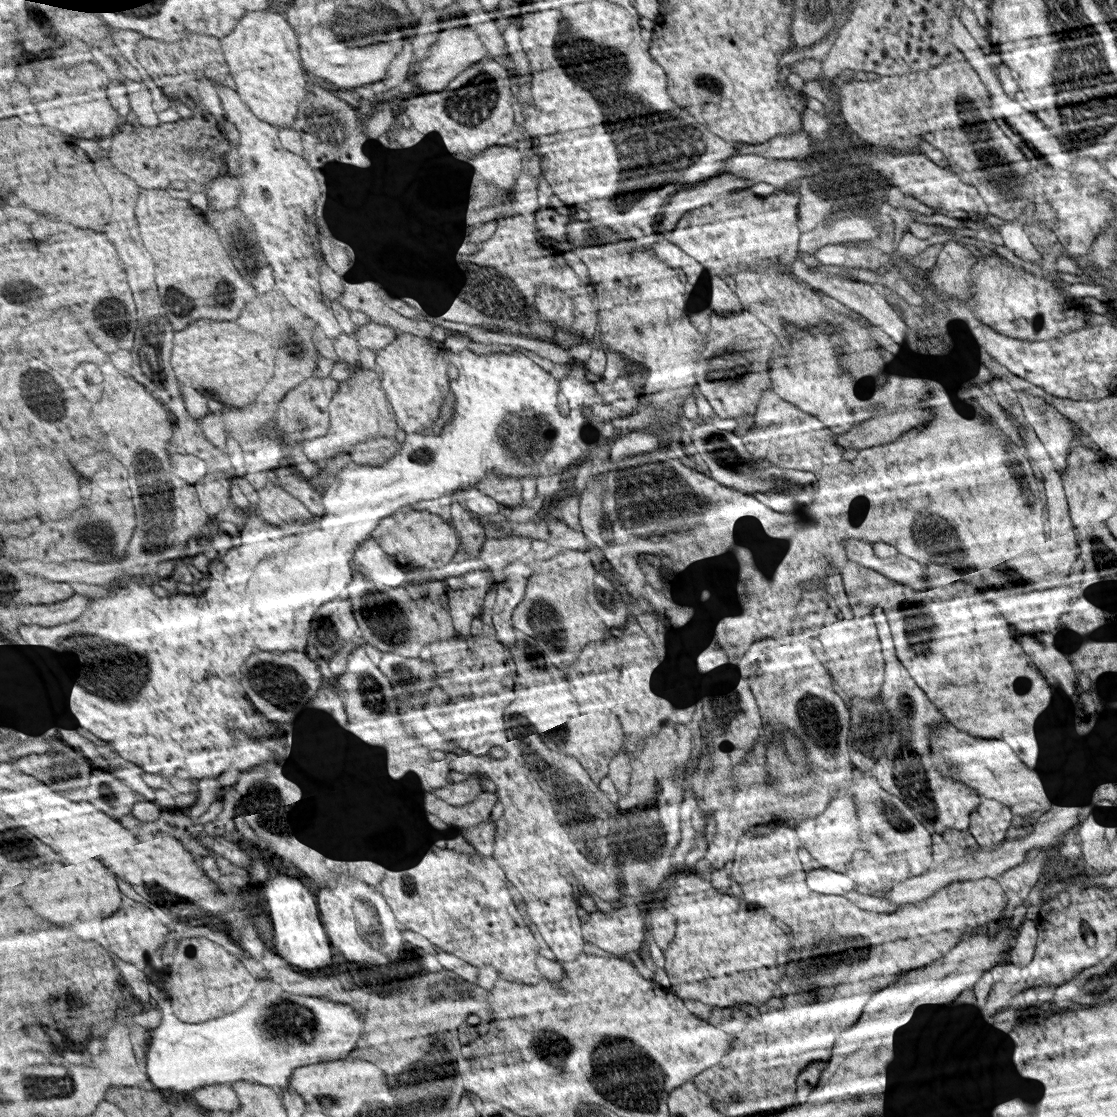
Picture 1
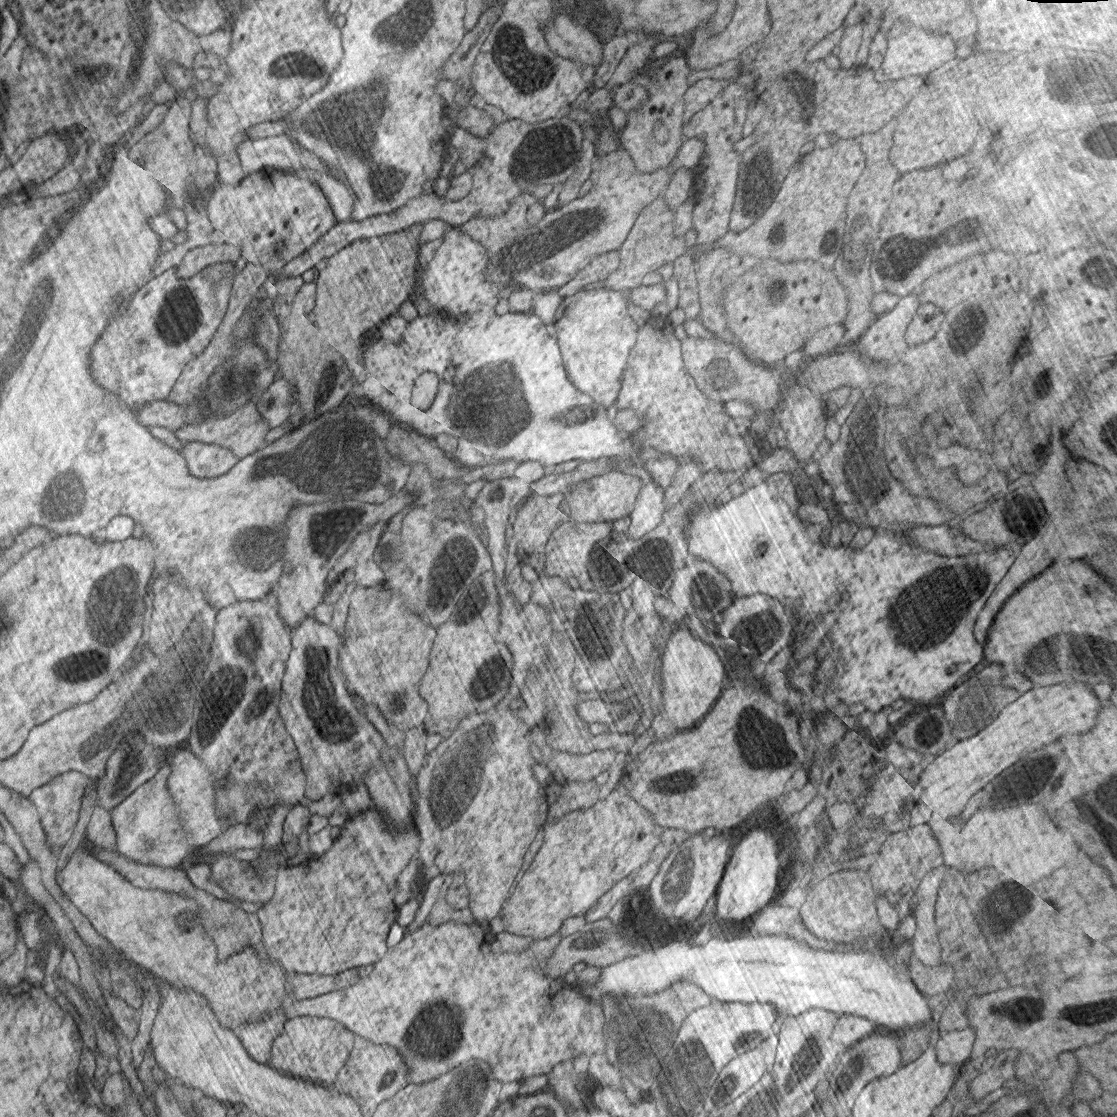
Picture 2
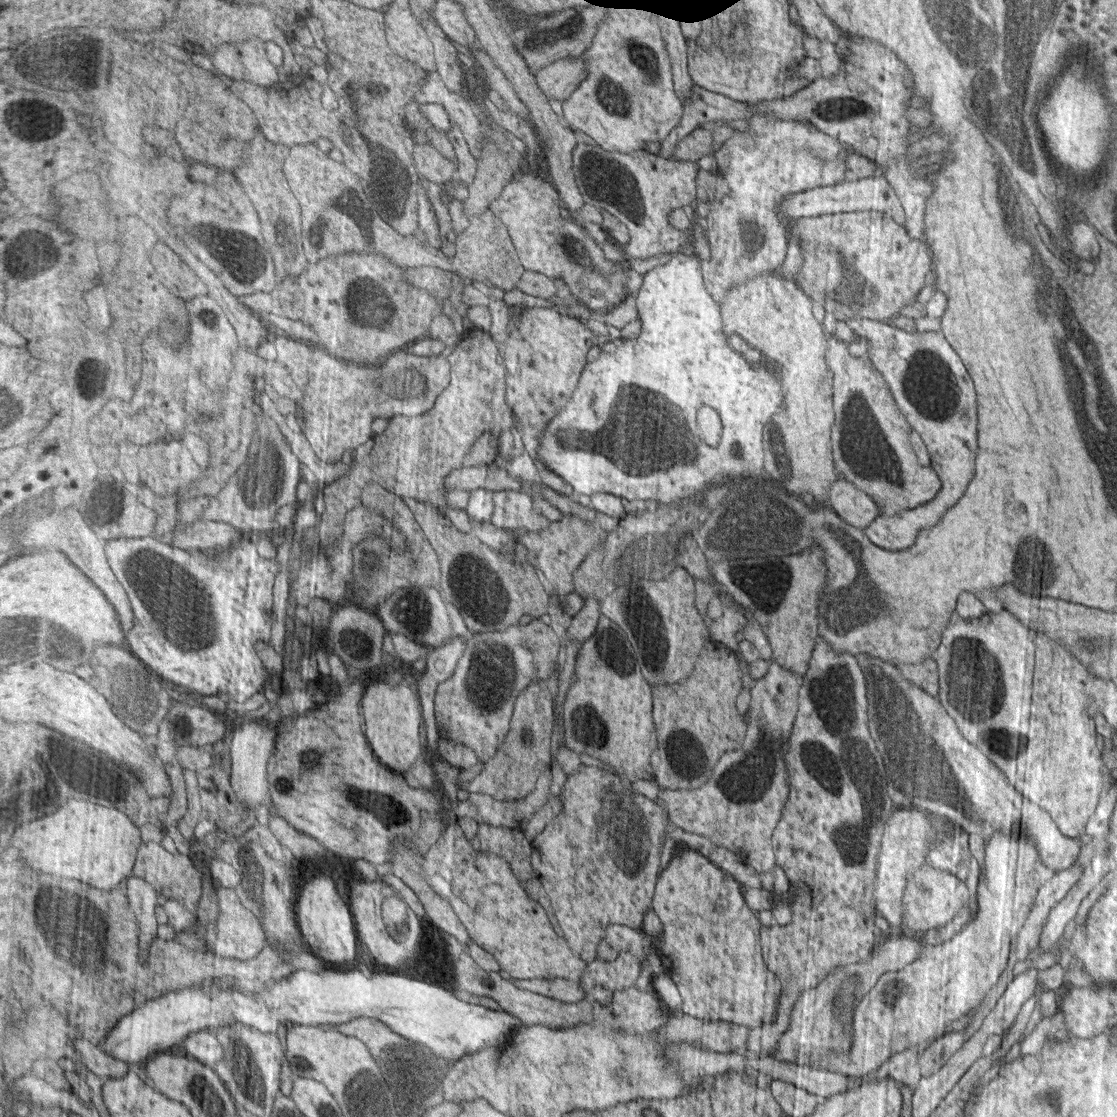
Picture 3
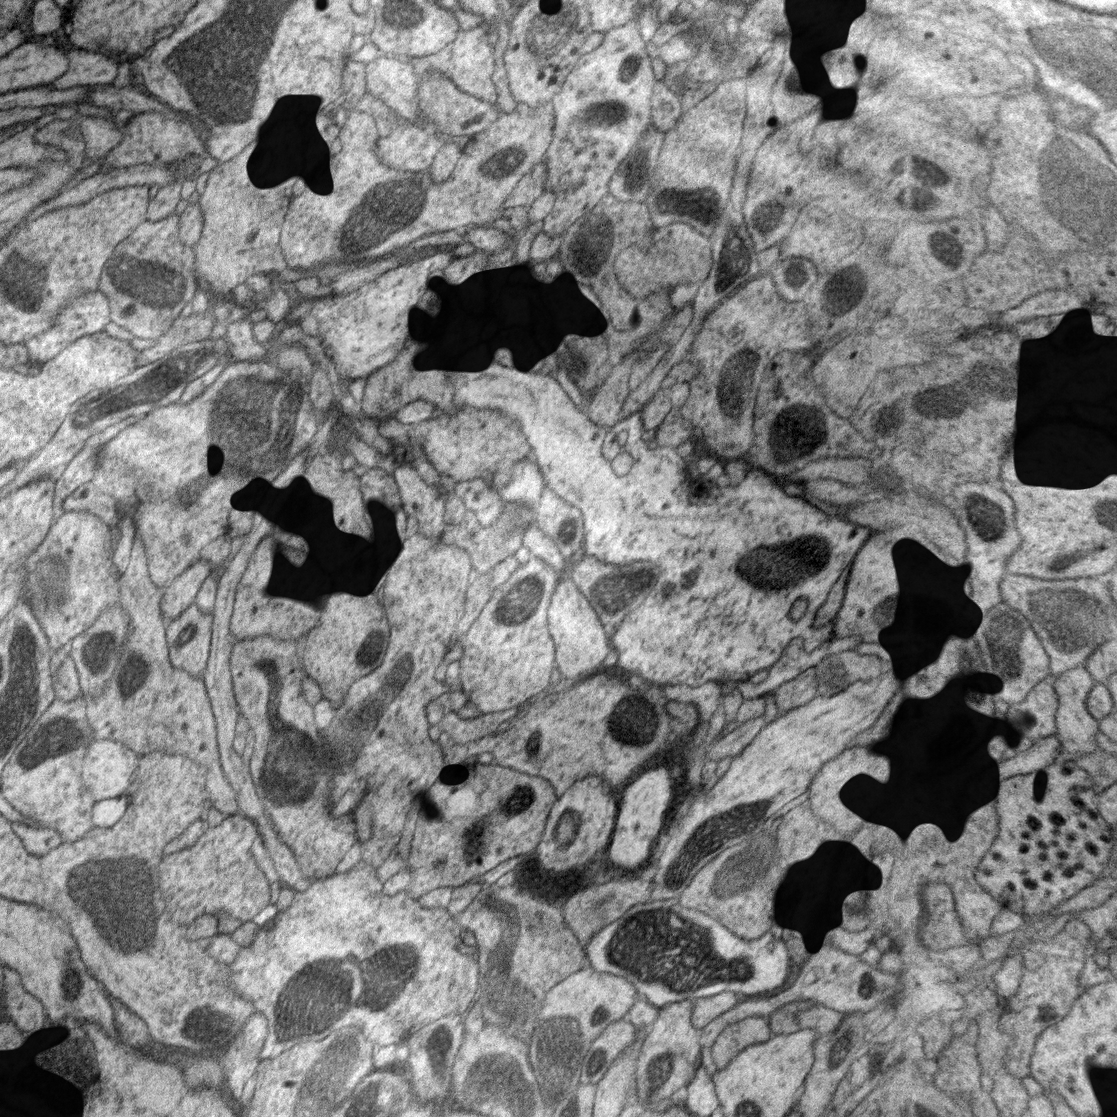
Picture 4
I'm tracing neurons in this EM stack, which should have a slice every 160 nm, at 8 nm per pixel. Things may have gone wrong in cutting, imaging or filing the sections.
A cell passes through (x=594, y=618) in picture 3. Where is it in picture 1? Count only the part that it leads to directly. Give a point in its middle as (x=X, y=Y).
(x=498, y=553)

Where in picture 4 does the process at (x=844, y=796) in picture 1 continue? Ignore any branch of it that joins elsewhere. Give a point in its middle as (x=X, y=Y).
(x=106, y=771)

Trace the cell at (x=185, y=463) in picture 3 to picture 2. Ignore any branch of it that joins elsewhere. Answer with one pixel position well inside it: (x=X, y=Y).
(x=968, y=465)

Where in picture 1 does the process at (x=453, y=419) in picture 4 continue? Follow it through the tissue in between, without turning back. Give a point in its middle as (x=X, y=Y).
(x=413, y=538)

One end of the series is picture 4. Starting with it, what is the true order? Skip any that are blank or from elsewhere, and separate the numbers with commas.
4, 1, 2, 3

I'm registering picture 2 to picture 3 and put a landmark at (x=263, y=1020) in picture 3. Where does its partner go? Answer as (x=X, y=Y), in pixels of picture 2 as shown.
(x=790, y=1000)

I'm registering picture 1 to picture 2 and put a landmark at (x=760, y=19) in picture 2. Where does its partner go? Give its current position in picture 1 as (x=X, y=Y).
(x=238, y=75)

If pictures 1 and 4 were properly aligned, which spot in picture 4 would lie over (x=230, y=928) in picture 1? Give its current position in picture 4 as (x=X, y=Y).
(x=694, y=843)

